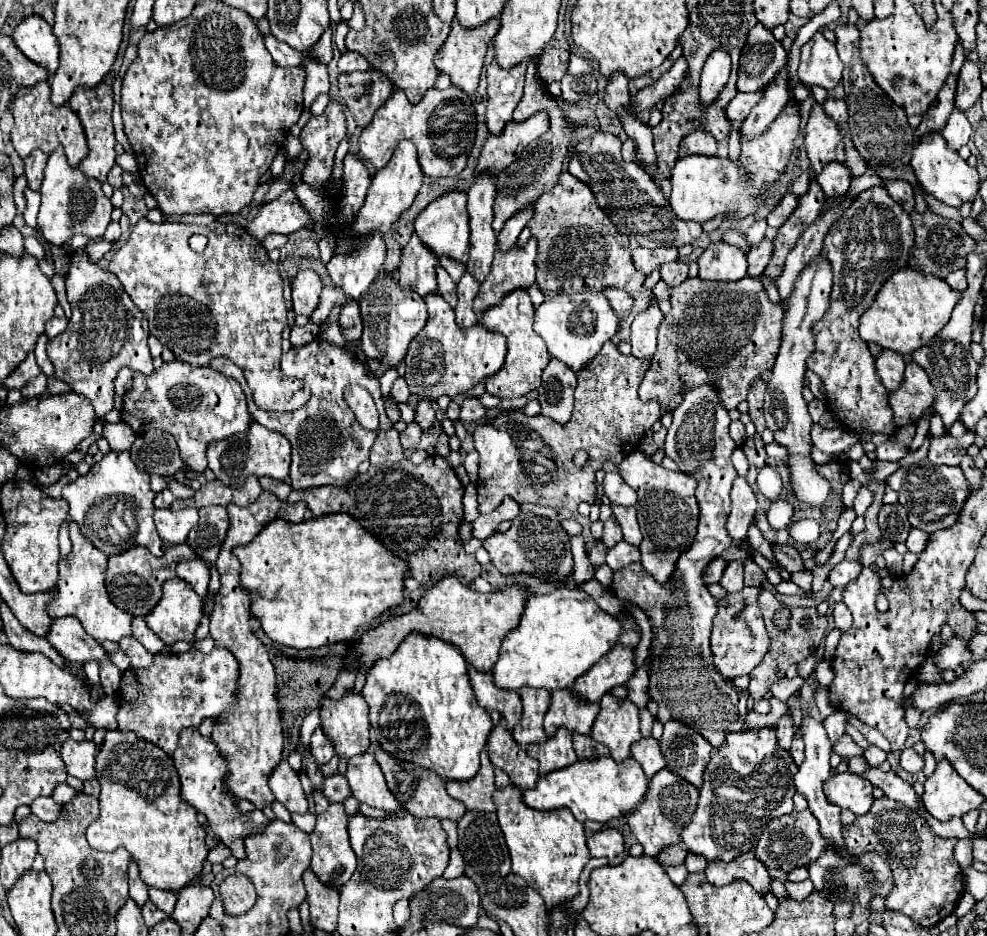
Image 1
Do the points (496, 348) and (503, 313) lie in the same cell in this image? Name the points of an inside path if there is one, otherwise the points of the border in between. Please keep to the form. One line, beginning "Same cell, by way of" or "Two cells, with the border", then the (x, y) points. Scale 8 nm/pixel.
Two cells, with the border (479, 321), (485, 329), (503, 335), (507, 342), (507, 354), (503, 368), (499, 373), (489, 377), (484, 382)

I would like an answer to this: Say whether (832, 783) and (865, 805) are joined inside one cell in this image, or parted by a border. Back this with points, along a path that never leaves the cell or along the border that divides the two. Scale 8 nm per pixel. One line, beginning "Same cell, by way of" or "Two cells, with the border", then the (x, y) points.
Same cell, by way of (836, 793)

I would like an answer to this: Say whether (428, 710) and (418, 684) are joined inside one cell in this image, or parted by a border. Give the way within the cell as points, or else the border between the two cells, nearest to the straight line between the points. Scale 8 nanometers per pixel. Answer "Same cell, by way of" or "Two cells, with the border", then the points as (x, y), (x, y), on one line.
Same cell, by way of (424, 692)

